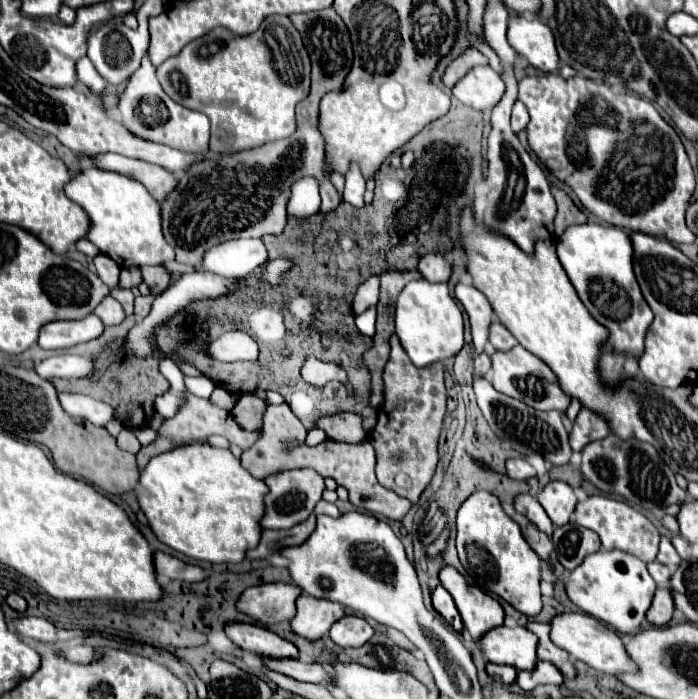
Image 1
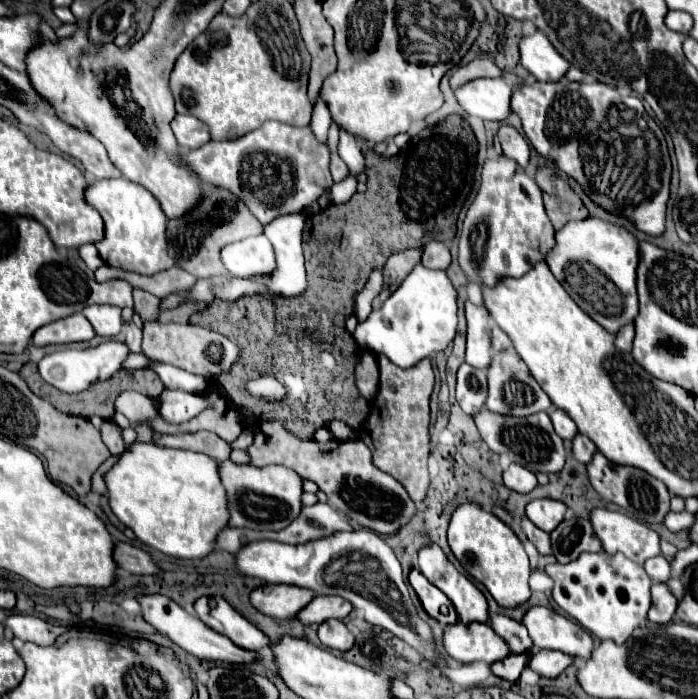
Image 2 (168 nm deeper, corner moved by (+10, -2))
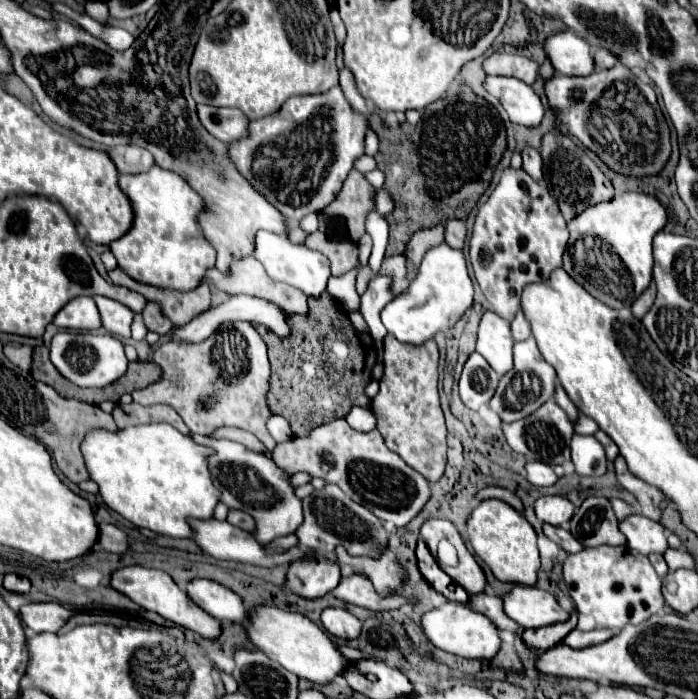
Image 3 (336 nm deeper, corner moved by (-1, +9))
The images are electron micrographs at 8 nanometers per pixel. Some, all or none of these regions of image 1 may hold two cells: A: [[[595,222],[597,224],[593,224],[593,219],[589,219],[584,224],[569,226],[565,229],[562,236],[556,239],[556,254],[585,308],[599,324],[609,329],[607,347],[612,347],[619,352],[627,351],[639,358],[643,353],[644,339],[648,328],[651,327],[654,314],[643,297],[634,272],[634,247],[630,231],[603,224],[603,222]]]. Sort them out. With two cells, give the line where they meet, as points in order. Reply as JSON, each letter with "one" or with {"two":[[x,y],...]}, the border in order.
{"A":"one"}

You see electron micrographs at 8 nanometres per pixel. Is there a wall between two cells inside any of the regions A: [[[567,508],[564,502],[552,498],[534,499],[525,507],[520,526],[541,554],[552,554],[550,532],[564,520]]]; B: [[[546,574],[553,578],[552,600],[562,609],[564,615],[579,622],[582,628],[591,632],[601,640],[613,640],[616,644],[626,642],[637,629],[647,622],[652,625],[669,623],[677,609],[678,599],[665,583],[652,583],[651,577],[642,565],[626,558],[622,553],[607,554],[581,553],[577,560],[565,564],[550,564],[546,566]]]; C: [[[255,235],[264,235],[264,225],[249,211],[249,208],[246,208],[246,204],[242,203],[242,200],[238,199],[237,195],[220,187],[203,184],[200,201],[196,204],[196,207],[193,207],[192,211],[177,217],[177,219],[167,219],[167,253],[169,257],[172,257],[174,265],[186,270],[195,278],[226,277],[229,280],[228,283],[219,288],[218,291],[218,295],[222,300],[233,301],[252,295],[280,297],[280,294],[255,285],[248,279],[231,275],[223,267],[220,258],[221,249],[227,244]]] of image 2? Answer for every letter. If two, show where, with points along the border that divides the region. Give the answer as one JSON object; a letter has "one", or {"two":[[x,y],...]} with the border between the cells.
{"A":{"two":[[525,513],[540,529],[549,533]]},"B":{"two":[[652,583],[649,589],[651,602],[646,613],[648,621]]},"C":"one"}

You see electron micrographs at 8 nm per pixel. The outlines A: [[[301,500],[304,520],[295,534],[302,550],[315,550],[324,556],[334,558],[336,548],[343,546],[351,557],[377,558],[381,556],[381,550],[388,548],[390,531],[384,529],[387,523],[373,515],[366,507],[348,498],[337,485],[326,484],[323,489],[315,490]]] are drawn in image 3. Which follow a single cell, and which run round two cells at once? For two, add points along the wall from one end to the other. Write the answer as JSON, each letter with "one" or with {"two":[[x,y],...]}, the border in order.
{"A":"one"}

